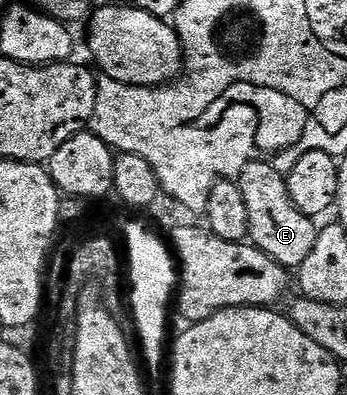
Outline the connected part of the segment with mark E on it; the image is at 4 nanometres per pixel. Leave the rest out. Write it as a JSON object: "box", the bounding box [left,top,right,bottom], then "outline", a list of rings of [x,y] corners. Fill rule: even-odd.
{"box":[236,160,319,266],"outline":[[[255,160],[244,167],[236,181],[240,192],[244,192],[244,204],[248,204],[249,241],[282,266],[302,266],[308,260],[308,252],[312,252],[312,244],[316,244],[319,227],[315,219],[301,214],[296,204],[292,204],[283,174],[273,162]]]}

